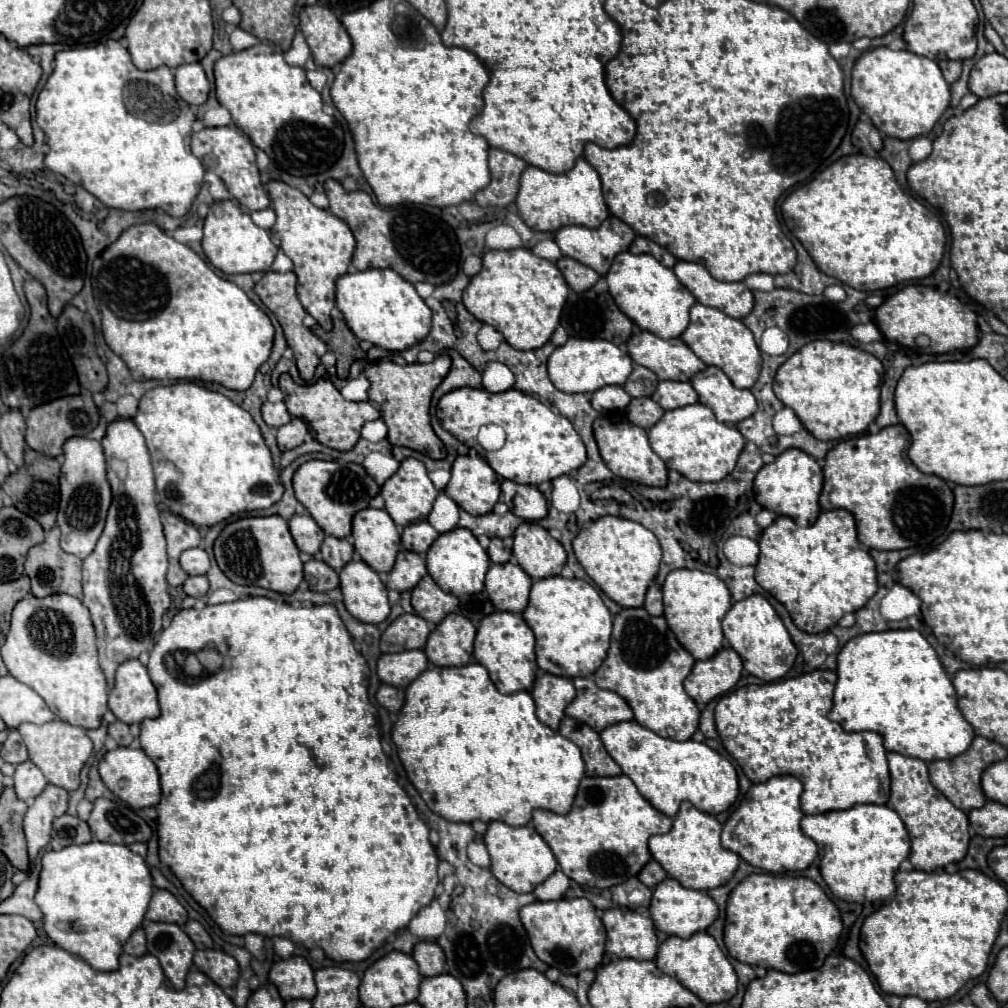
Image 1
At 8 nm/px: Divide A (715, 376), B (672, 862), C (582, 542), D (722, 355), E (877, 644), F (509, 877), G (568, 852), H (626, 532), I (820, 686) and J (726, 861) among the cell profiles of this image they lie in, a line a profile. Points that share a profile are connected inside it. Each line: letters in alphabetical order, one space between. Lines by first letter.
A
B J
C H
D
E
F
G
I

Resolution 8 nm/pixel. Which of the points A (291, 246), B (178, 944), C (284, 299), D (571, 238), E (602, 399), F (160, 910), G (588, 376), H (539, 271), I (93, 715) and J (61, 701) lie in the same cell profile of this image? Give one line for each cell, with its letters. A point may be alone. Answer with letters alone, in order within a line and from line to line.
A
B
C
D
E
F
G
H
I J

